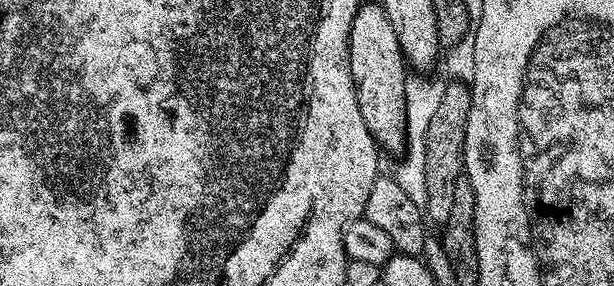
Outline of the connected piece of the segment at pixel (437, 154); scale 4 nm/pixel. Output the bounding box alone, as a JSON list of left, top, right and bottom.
[425,80,471,226]

